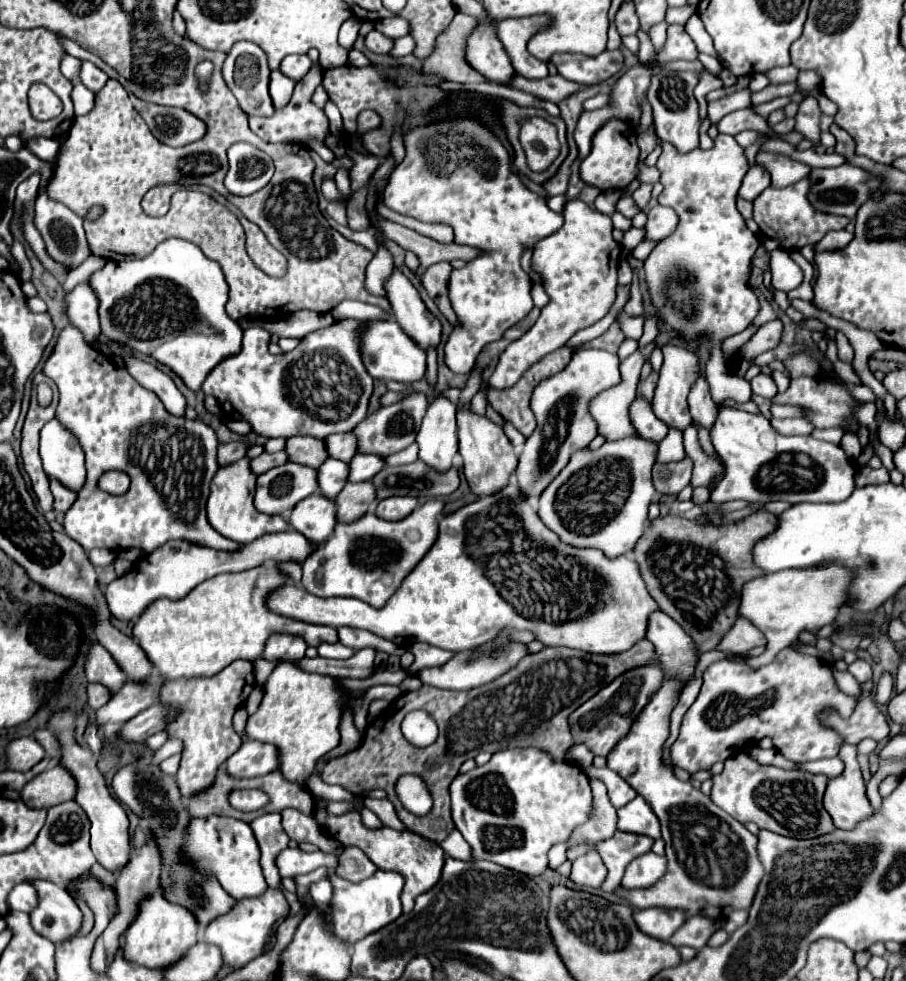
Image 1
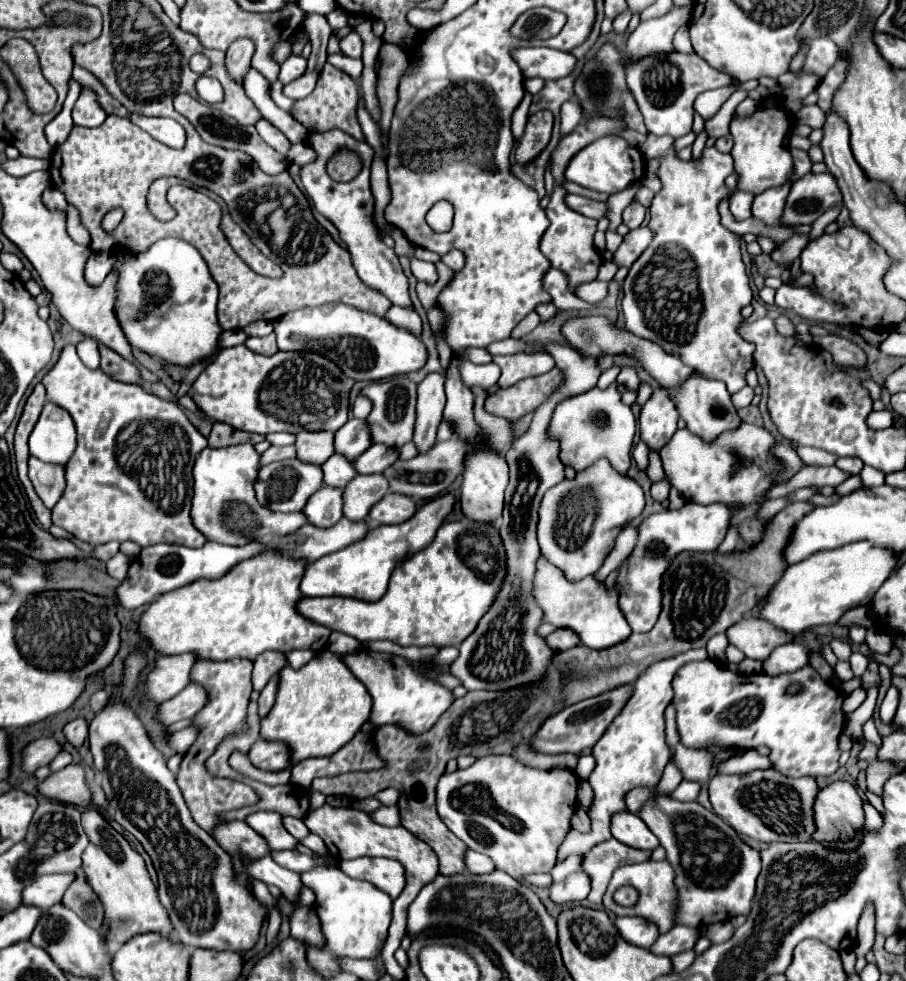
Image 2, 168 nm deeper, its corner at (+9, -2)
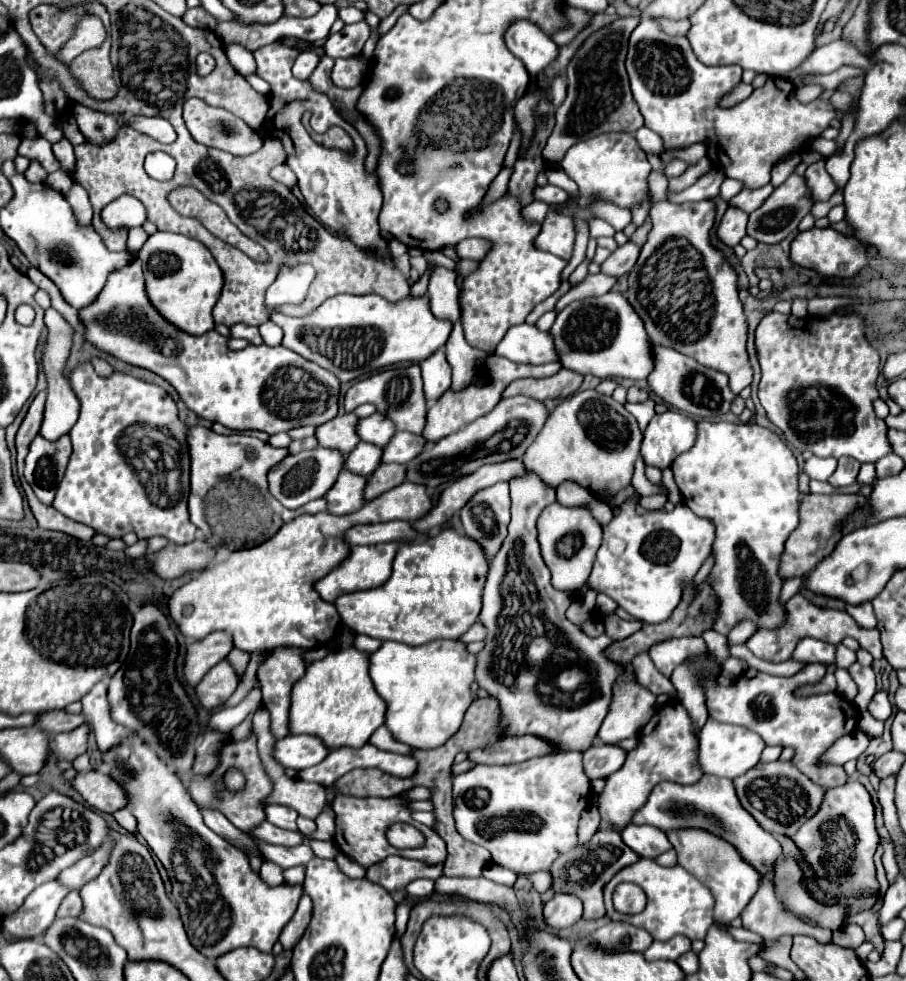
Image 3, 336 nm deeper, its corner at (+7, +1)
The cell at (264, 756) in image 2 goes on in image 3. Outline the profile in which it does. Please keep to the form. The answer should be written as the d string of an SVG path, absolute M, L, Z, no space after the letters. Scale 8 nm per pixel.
M288 735L276 743L276 759L286 769L308 769L322 763L330 753L330 747L314 735Z

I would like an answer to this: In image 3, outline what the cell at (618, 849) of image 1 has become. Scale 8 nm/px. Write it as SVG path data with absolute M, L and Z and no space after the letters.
M602 829L598 831L586 845L578 845L576 849L560 855L552 865L550 865L550 875L552 875L552 889L554 893L568 893L574 895L582 901L584 905L584 915L582 919L600 919L604 917L604 901L602 901L602 889L604 885L626 865L636 863L640 857L624 845L622 837L618 831Z

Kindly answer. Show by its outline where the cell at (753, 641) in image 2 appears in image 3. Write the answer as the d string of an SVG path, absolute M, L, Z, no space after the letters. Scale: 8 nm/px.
M796 593L788 603L786 603L786 609L788 609L788 621L784 627L776 629L776 631L768 631L768 629L762 629L762 631L756 631L748 641L746 641L746 647L760 659L764 661L770 661L770 663L782 663L782 661L788 661L796 649L796 643L802 639L802 637L814 637L814 639L820 639L820 641L826 641L826 643L840 643L844 637L854 637L860 647L864 647L866 651L872 653L874 659L882 659L882 645L880 645L880 633L878 629L864 629L860 625L856 625L856 621L846 613L846 611L838 611L838 609L824 609L824 607L818 607L814 603L810 603L802 593Z

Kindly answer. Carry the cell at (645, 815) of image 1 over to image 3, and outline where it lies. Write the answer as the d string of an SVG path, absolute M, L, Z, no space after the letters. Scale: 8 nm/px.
M626 825L622 839L634 853L648 859L656 859L660 853L672 849L666 833L660 833L660 829L652 829L648 825Z

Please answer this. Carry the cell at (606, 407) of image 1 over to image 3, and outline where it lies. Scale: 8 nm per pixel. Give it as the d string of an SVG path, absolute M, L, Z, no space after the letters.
M592 389L578 391L550 413L548 425L544 425L536 441L524 453L524 465L554 489L564 481L574 481L590 493L616 497L616 493L632 481L640 443L642 433L636 417L630 415L622 403Z

